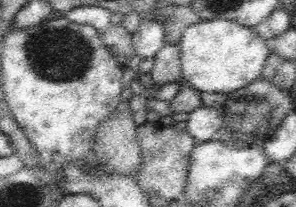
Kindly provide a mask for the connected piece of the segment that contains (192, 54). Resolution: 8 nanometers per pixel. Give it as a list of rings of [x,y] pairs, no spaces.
[[[204,20],[187,26],[178,42],[181,77],[200,92],[221,92],[227,95],[261,78],[270,56],[266,40],[255,29],[232,20]]]

